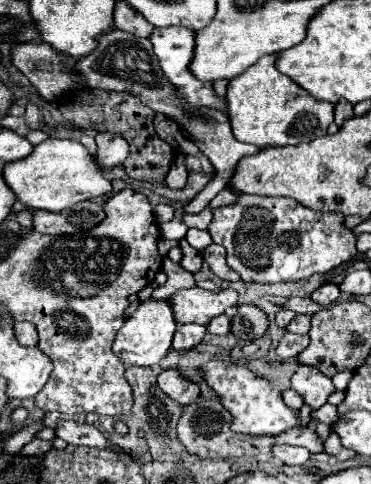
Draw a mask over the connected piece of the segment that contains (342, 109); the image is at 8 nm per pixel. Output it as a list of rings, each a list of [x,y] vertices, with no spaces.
[[[340,100],[340,102],[336,104],[336,108],[334,108],[334,122],[336,122],[338,126],[342,126],[342,122],[348,120],[348,118],[352,118],[352,116],[354,116],[352,104],[350,104],[348,100]]]

